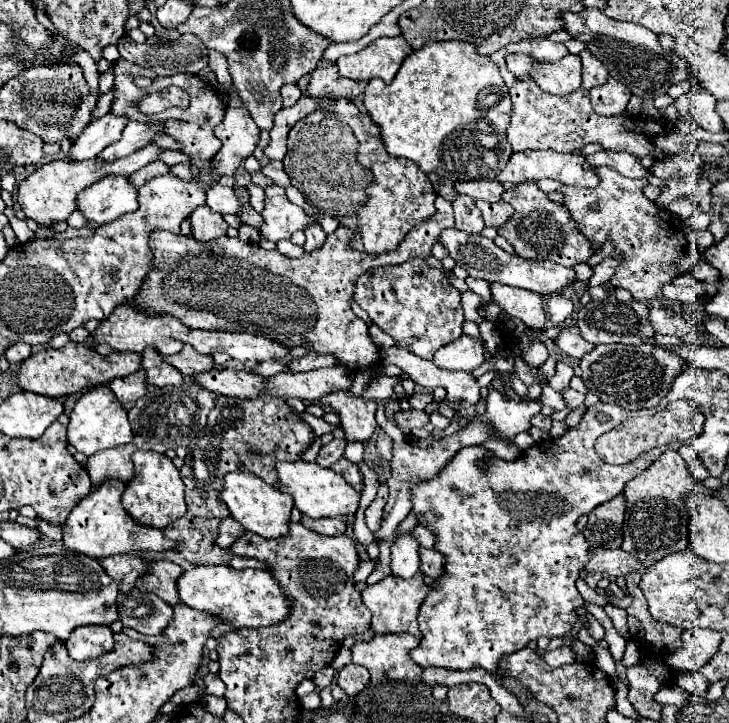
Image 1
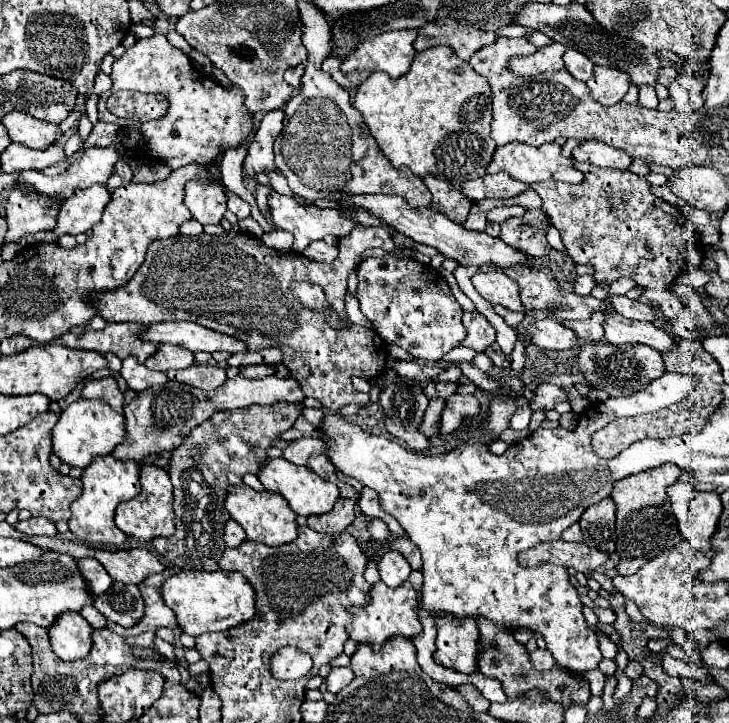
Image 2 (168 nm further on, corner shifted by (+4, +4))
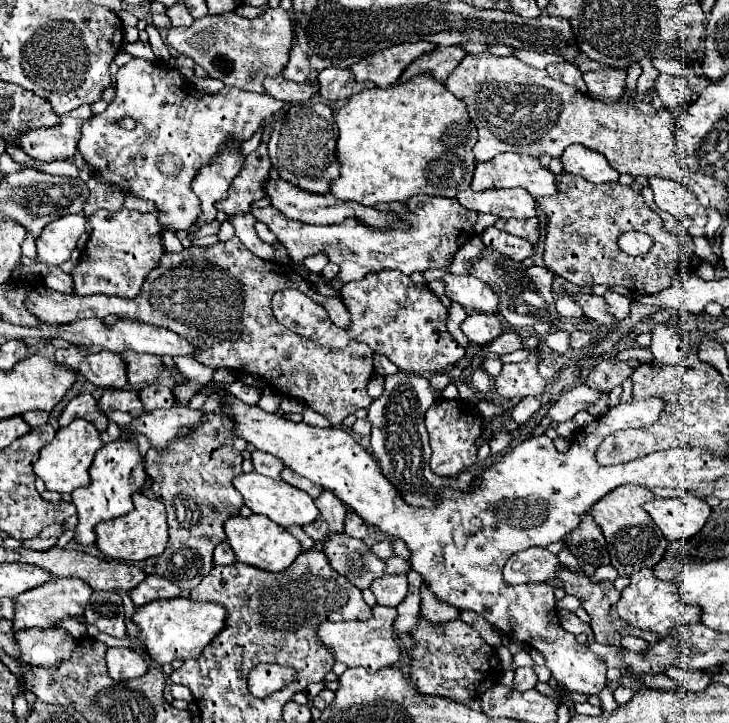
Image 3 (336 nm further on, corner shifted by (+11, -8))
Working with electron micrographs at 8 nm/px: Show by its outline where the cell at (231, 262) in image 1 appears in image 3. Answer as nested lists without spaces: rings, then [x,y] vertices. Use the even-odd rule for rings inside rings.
[[[237,236],[229,242],[217,242],[207,248],[191,246],[179,254],[165,252],[157,268],[153,268],[145,278],[139,296],[133,300],[107,294],[81,298],[41,286],[29,294],[25,304],[29,312],[49,324],[71,324],[83,318],[103,320],[107,316],[117,316],[121,320],[139,320],[173,330],[199,350],[197,360],[201,364],[257,374],[277,392],[305,402],[337,428],[345,416],[355,414],[359,408],[369,408],[371,398],[367,394],[367,384],[375,374],[375,354],[367,344],[355,340],[343,350],[327,350],[281,326],[273,316],[271,296],[285,288],[297,288],[315,298],[325,306],[333,324],[349,326],[349,312],[341,298],[317,294],[293,266],[271,264],[253,256]]]

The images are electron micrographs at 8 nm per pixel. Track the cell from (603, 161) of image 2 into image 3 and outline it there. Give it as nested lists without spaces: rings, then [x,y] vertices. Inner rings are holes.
[[[581,144],[567,146],[561,156],[561,162],[563,162],[565,172],[583,176],[589,182],[601,184],[601,182],[615,182],[619,178],[619,172],[609,166],[605,156],[585,148]]]

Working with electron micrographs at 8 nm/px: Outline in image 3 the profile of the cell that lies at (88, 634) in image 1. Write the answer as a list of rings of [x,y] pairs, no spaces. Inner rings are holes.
[[[27,628],[15,636],[21,648],[21,660],[31,666],[57,668],[61,660],[69,660],[77,640],[63,628]]]

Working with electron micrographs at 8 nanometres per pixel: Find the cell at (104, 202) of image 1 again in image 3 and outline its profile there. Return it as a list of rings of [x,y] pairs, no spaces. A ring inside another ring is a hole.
[[[69,214],[47,224],[41,236],[35,240],[39,262],[61,266],[69,260],[79,236],[85,232],[85,214]]]

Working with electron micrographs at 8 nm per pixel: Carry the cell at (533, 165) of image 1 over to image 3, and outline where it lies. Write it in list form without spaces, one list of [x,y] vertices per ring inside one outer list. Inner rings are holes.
[[[497,154],[489,162],[477,162],[473,172],[473,190],[489,188],[525,188],[533,198],[557,192],[555,174],[545,168],[537,156]]]

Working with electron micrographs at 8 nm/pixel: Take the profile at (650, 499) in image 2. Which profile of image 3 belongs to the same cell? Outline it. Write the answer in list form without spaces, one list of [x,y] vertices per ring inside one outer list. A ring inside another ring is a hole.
[[[619,486],[591,508],[591,516],[601,526],[601,532],[609,544],[611,566],[619,572],[619,576],[631,576],[641,568],[655,568],[663,560],[667,540],[657,524],[653,524],[653,518],[643,510],[643,504],[653,498],[655,494],[645,486]]]

